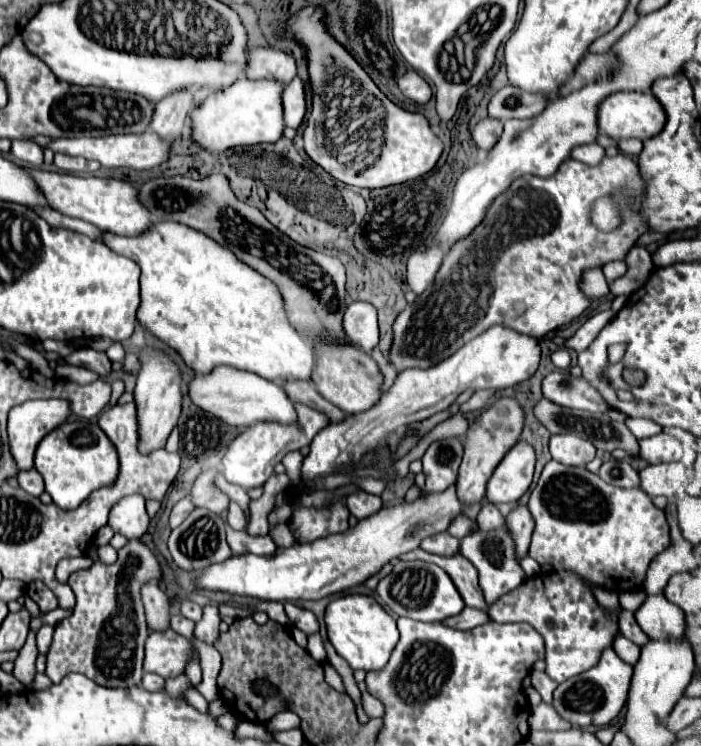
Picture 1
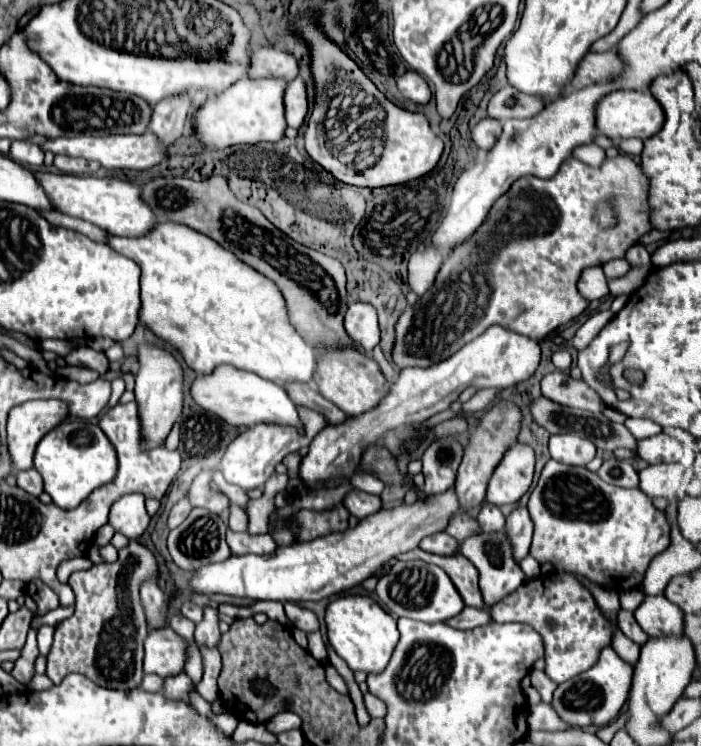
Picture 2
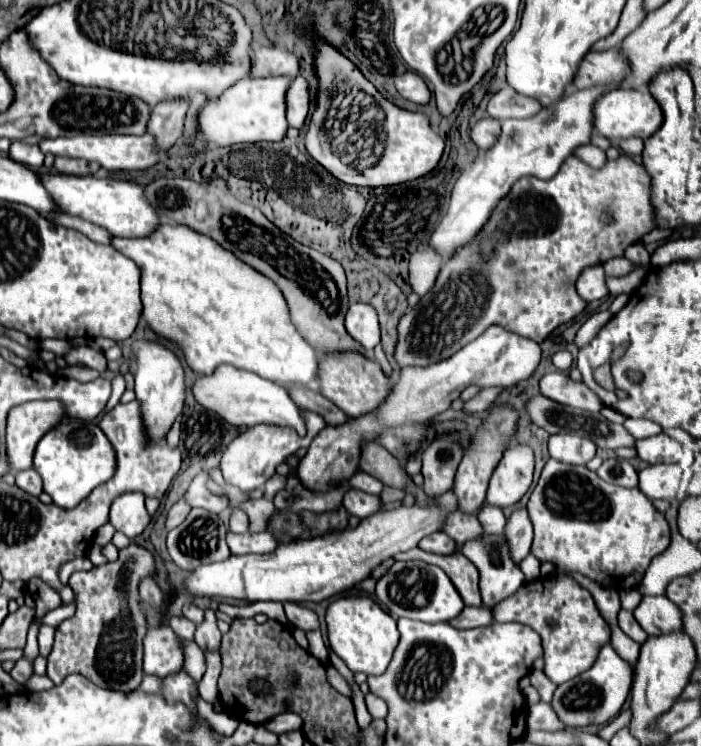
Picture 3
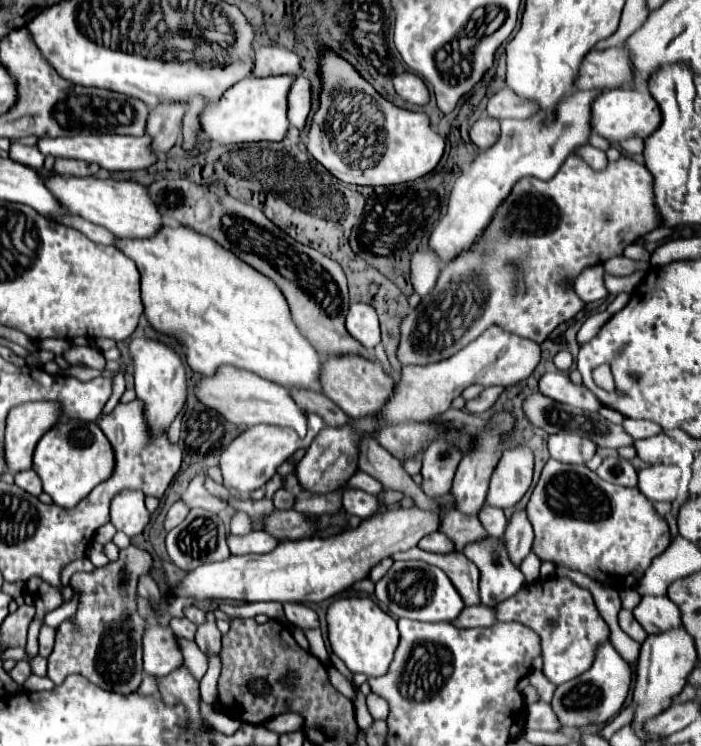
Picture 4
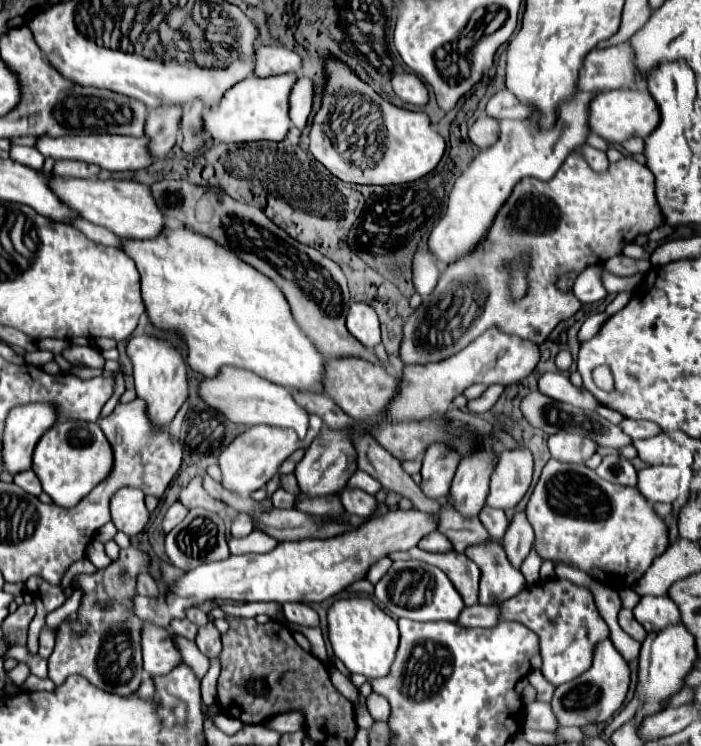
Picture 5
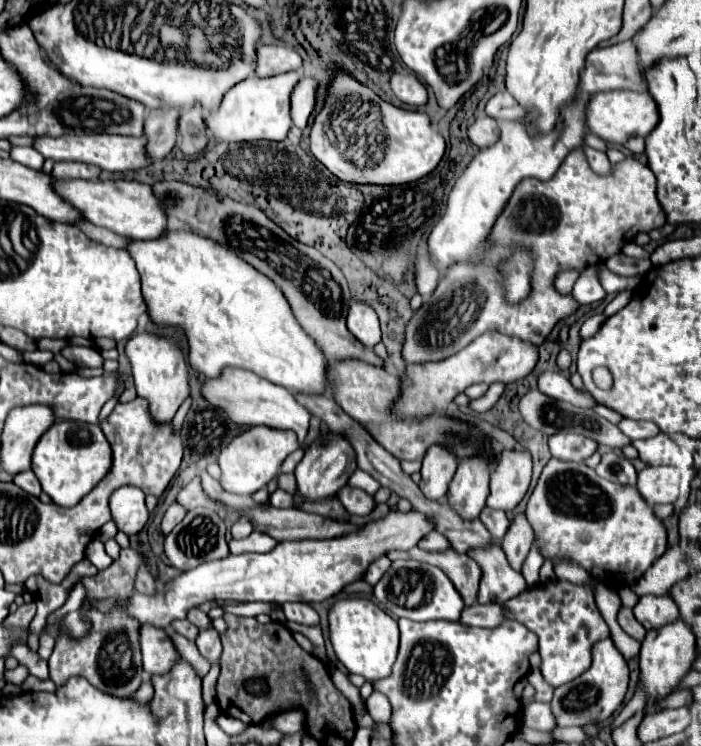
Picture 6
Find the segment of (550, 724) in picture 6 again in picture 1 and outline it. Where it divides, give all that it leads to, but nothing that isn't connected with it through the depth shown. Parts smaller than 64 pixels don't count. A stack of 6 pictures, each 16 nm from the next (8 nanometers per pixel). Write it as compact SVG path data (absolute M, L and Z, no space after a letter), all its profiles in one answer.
M546 702L532 706L528 724L530 724L530 730L568 730L570 728L570 724L558 716L552 704L546 704Z

